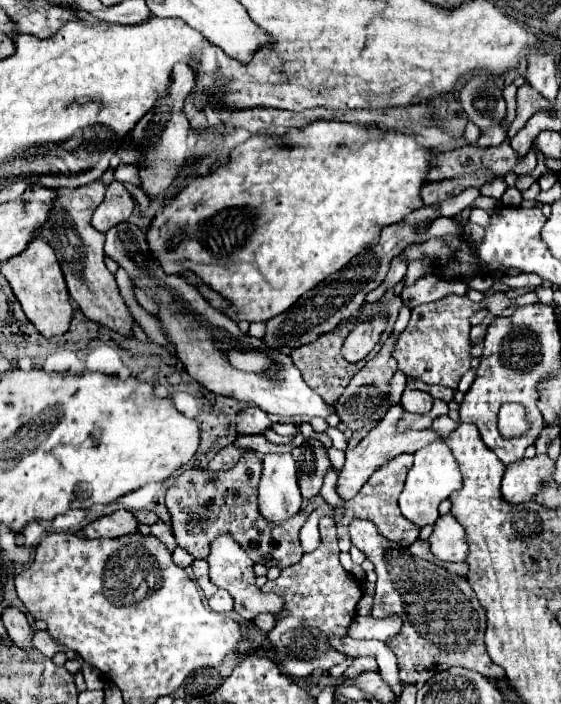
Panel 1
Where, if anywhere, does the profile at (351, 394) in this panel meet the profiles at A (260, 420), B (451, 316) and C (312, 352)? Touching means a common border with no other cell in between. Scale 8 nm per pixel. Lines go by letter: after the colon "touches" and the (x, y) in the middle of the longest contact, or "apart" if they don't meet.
A: apart
B: touches (391, 352)
C: touches (348, 381)

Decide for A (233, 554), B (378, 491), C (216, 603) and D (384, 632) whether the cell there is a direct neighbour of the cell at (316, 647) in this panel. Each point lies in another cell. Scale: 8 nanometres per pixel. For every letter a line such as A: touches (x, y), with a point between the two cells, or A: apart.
A: touches (277, 595)
B: touches (339, 537)
C: apart
D: touches (350, 624)

